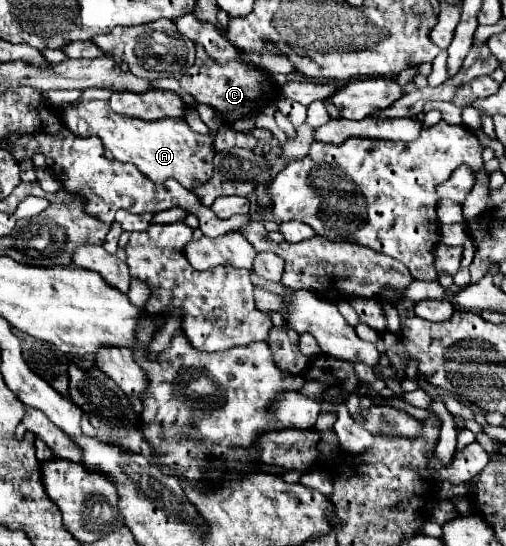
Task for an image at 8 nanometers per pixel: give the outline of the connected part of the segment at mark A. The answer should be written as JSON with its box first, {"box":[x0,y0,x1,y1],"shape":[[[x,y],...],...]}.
{"box":[62,101,214,189],"shape":[[[84,101],[78,105],[62,105],[62,119],[66,127],[76,137],[98,135],[106,149],[112,151],[114,159],[128,161],[136,165],[154,183],[164,183],[164,179],[178,179],[184,187],[194,189],[200,183],[208,183],[214,171],[214,147],[210,135],[200,135],[190,129],[184,119],[156,119],[144,121],[126,115],[112,113],[106,101]]]}

